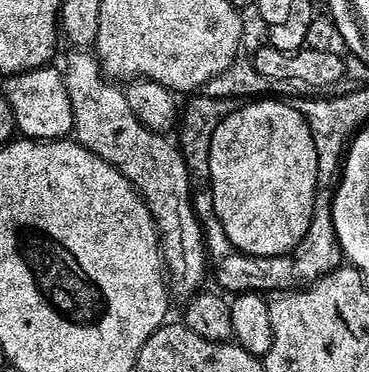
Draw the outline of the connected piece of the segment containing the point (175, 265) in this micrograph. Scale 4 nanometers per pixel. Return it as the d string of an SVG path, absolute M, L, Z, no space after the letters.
M73 50L70 53L65 60L63 75L71 98L72 135L88 152L94 152L103 158L103 162L115 166L115 170L126 176L137 189L149 207L157 224L157 235L161 237L161 259L165 261L169 295L176 299L178 296L181 302L188 301L204 285L201 283L205 280L207 241L193 210L187 166L174 141L172 144L162 133L147 130L147 126L131 114L124 91L107 79L101 65L88 51Z

